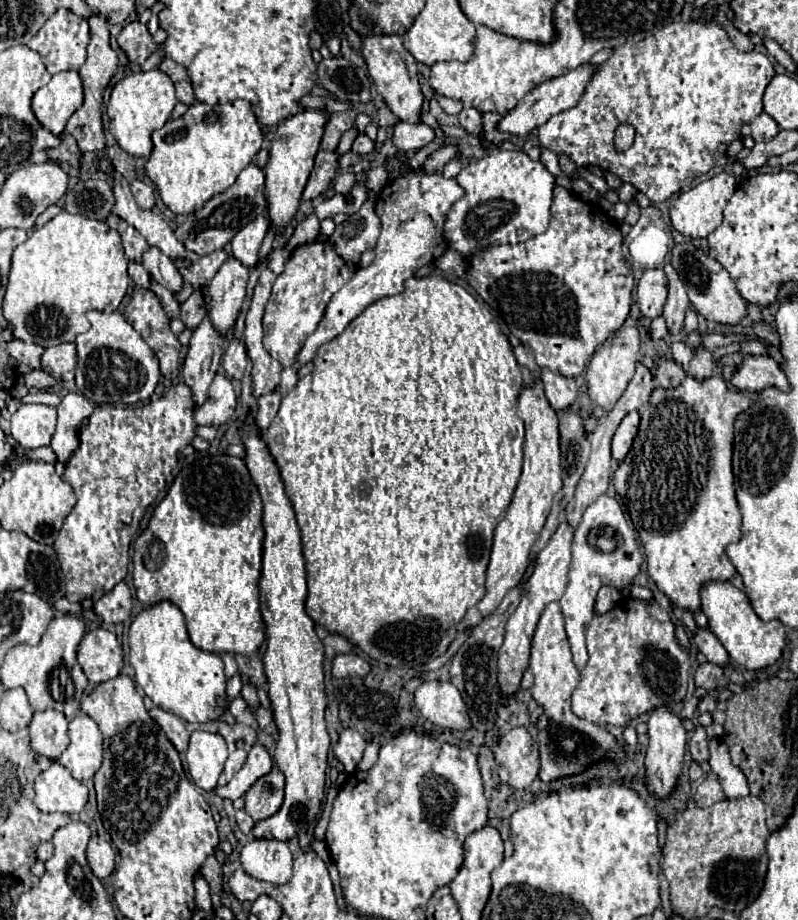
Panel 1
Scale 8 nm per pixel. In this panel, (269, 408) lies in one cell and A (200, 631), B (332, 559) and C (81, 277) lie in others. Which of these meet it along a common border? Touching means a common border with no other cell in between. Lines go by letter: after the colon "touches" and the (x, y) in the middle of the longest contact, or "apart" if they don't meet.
A: apart
B: touches (275, 416)
C: apart

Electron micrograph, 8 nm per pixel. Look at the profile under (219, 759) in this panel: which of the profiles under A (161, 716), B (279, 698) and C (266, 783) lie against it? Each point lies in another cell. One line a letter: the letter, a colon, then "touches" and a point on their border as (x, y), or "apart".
A: touches (188, 742)
B: apart
C: apart

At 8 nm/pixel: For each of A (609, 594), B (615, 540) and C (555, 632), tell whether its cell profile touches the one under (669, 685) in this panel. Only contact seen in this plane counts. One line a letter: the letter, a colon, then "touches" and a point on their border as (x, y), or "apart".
A: touches (608, 610)
B: touches (585, 644)
C: touches (576, 714)

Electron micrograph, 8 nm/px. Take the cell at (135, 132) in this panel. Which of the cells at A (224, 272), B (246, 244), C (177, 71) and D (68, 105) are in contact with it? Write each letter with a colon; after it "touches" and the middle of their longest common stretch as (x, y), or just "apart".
A: apart
B: apart
C: touches (167, 75)
D: apart

